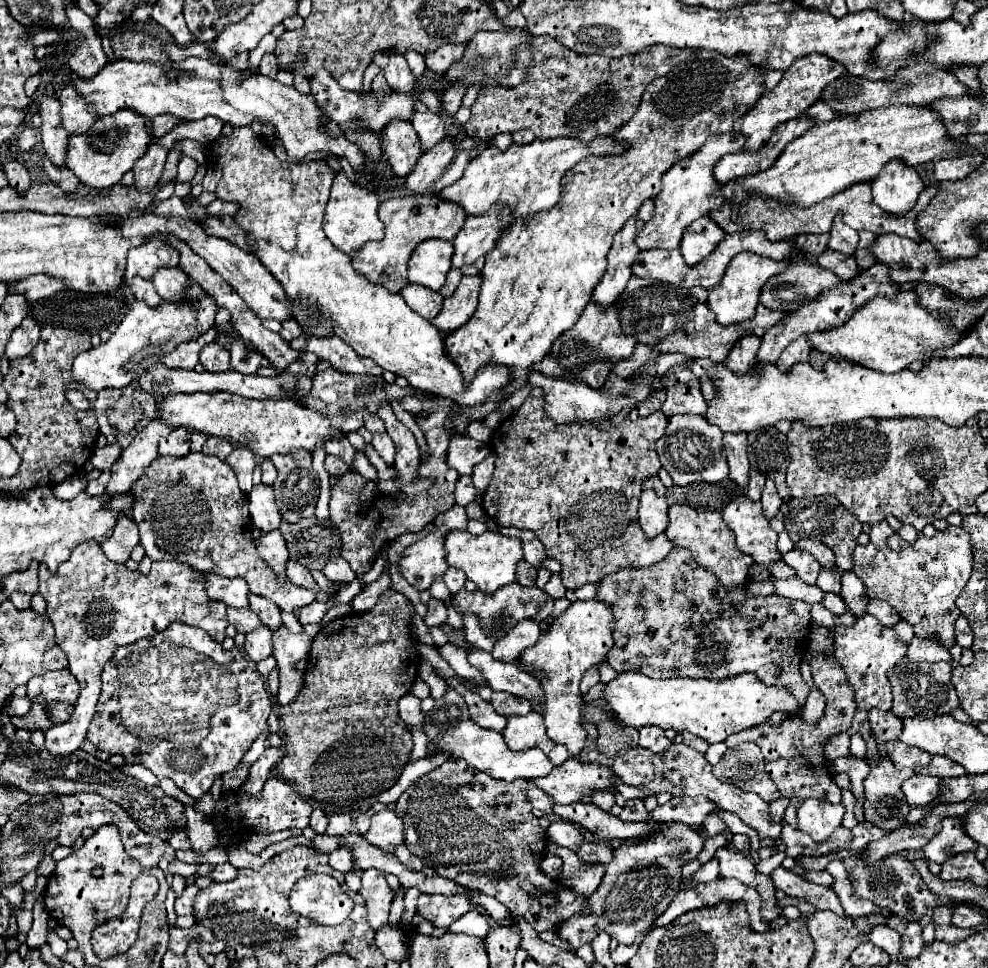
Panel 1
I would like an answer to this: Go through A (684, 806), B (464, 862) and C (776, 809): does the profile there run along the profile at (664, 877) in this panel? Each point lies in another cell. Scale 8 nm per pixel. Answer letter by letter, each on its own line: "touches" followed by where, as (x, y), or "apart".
A: touches (679, 822)
B: touches (571, 916)
C: apart

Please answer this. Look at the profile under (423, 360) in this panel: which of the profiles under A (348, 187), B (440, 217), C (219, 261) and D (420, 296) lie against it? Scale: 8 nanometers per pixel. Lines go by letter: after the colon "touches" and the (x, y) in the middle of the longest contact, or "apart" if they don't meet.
A: touches (322, 223)
B: touches (369, 279)
C: touches (276, 279)
D: touches (412, 308)

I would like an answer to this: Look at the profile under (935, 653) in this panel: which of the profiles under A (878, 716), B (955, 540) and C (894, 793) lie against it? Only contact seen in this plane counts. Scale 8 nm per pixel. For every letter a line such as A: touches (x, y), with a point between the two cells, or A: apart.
A: apart
B: touches (933, 640)
C: apart

